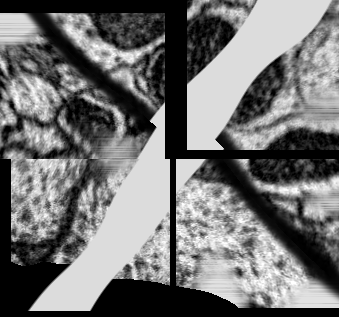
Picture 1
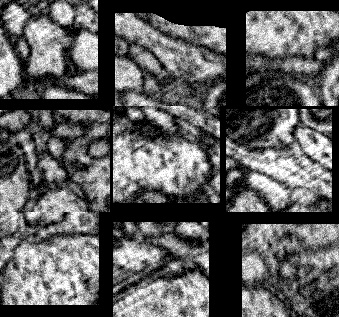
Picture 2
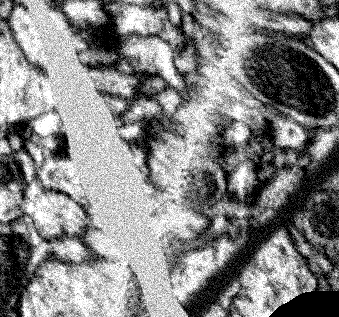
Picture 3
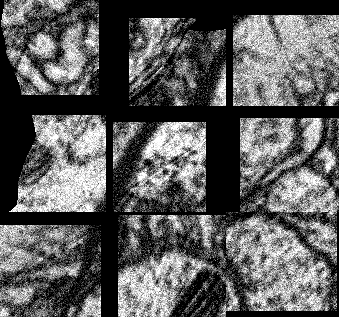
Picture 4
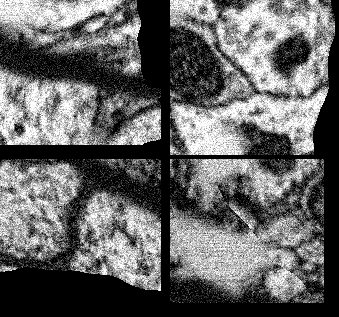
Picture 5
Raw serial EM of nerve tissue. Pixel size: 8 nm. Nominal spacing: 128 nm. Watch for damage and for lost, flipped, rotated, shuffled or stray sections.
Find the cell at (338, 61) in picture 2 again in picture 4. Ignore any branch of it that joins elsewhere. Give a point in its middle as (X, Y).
(42, 46)

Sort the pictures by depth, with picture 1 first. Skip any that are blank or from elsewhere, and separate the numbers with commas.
1, 5, 3, 2, 4

